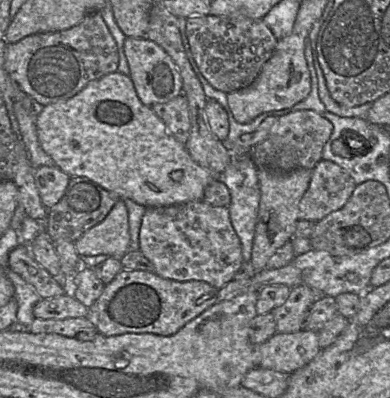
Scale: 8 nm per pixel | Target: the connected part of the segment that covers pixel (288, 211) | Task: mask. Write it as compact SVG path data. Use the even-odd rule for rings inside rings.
M298 168L288 173L258 169L261 197L252 256L250 261L242 263L233 280L248 280L256 272L266 269L268 260L276 250L293 238L299 221L299 203L308 189L311 176L312 170L305 168Z

